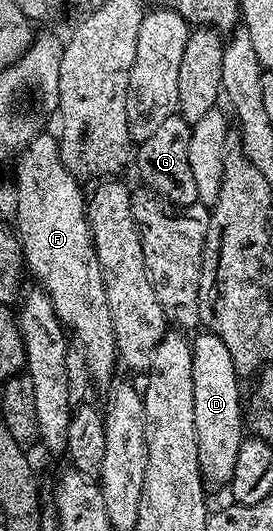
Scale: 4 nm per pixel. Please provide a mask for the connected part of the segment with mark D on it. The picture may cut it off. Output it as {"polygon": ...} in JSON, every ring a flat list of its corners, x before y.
{"polygon":[[202,330,197,333,198,337,193,337,190,349,192,350,192,407,194,413,194,420,196,422,196,446,198,447,198,461,200,462,200,470,202,471,203,481,207,485,222,484,222,486,229,485,232,478,232,470,236,470,236,454,240,454,240,446,244,439,244,431,242,432,242,392,238,389,238,380,240,374,236,370,236,366,232,362,232,354,228,354,228,346,224,346,224,342,220,342,220,338,215,332,209,330]]}

